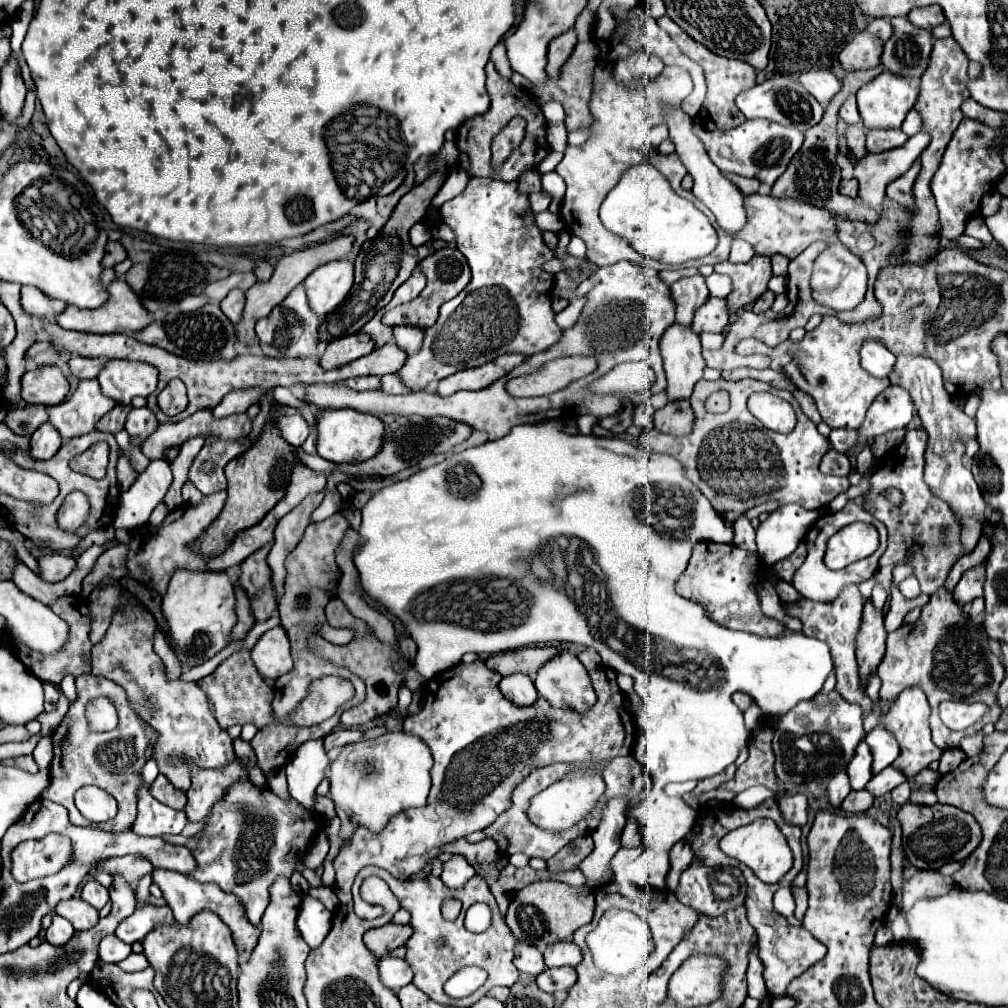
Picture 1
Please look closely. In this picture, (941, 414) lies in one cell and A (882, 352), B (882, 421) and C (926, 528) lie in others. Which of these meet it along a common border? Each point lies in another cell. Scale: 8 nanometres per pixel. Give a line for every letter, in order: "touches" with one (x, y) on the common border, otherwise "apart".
A: touches (892, 367)
B: touches (909, 393)
C: touches (936, 495)

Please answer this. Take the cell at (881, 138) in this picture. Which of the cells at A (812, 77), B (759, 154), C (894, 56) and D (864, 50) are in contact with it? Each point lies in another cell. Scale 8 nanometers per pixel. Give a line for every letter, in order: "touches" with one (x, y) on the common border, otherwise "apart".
A: apart
B: apart
C: apart
D: apart

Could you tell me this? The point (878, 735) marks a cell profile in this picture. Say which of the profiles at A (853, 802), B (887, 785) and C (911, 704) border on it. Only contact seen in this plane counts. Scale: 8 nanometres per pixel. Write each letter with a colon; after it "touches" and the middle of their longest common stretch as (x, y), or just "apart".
A: apart
B: touches (882, 769)
C: touches (894, 738)

